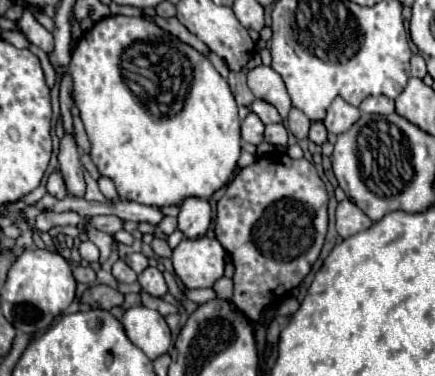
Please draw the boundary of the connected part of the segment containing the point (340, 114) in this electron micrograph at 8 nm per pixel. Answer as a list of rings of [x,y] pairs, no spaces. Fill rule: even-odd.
[[[338,98],[330,104],[324,118],[324,126],[332,134],[342,134],[350,130],[358,118],[360,118],[360,110],[356,106],[346,104],[342,98]]]

